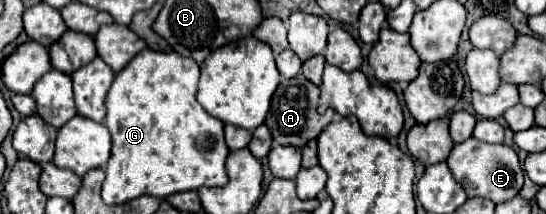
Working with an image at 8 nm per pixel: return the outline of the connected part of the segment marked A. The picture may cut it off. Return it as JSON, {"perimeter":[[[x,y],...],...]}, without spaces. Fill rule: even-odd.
{"perimeter":[[[296,75],[292,79],[282,79],[278,89],[272,95],[270,113],[266,117],[266,125],[272,131],[272,137],[280,145],[292,145],[292,147],[304,147],[310,139],[316,139],[322,129],[334,119],[334,111],[326,111],[324,115],[318,115],[318,97],[320,89],[304,79],[304,75]]]}

